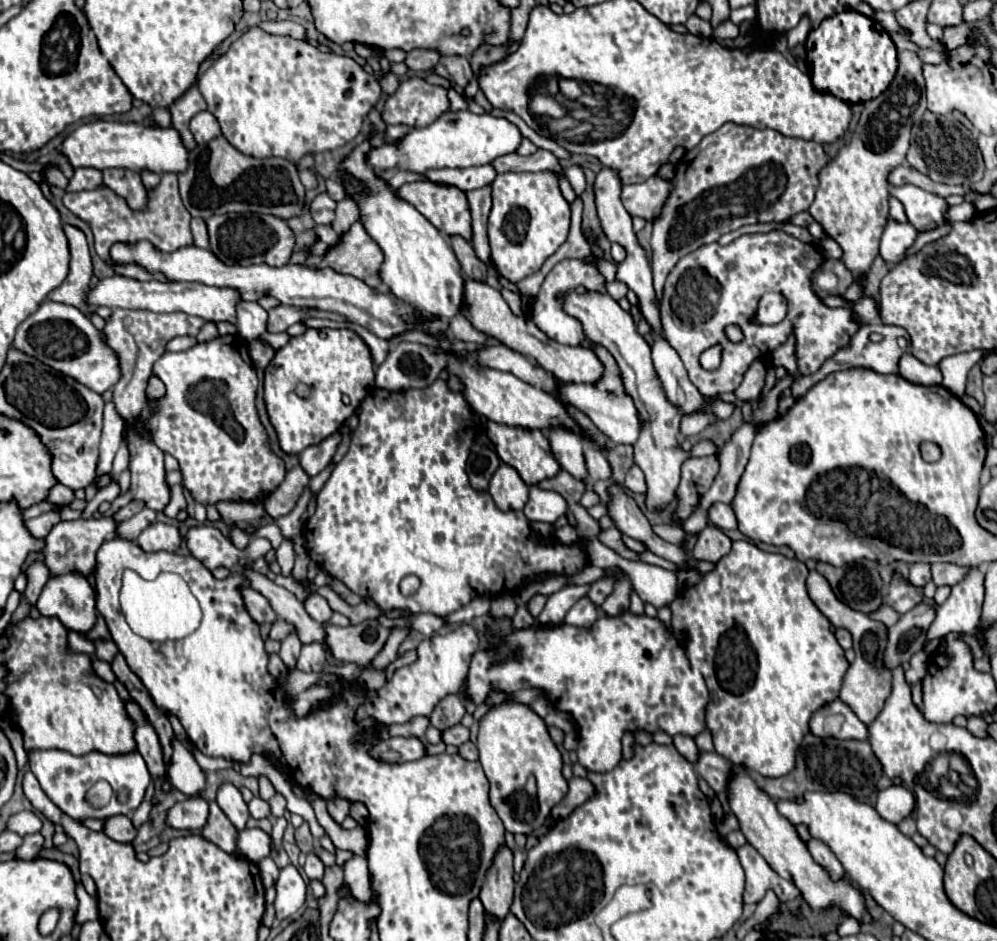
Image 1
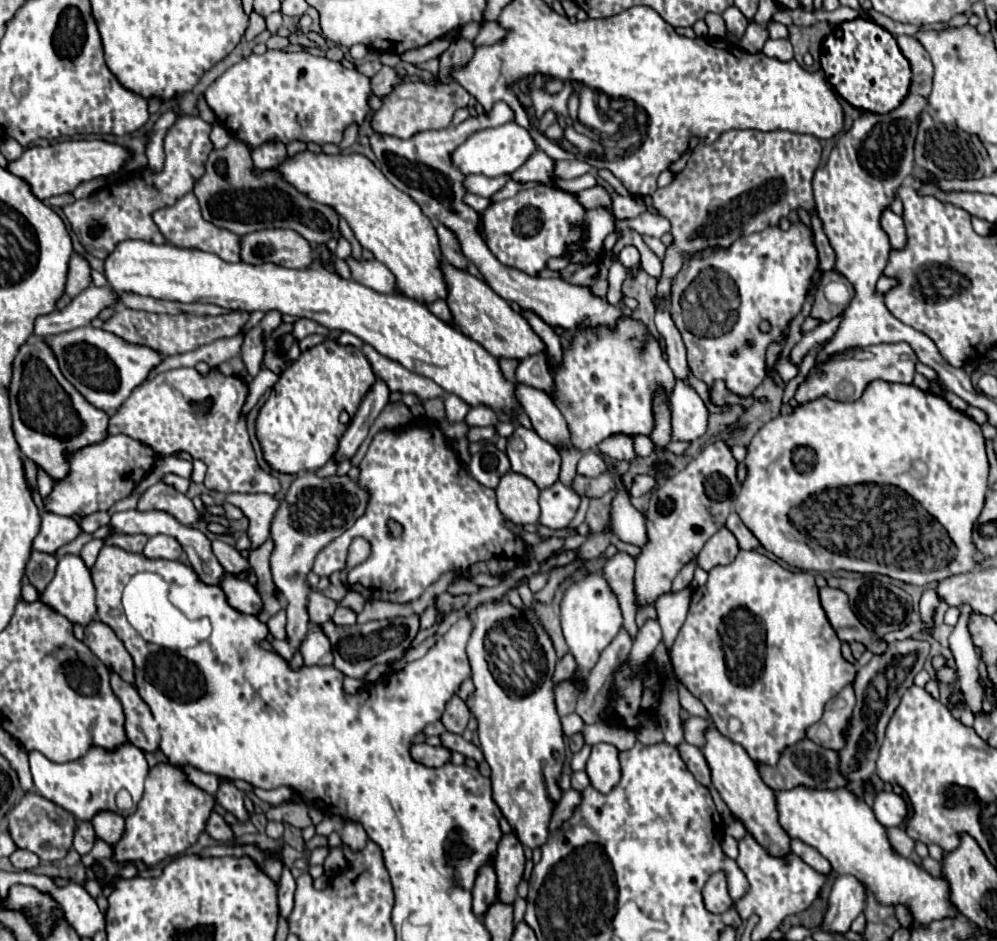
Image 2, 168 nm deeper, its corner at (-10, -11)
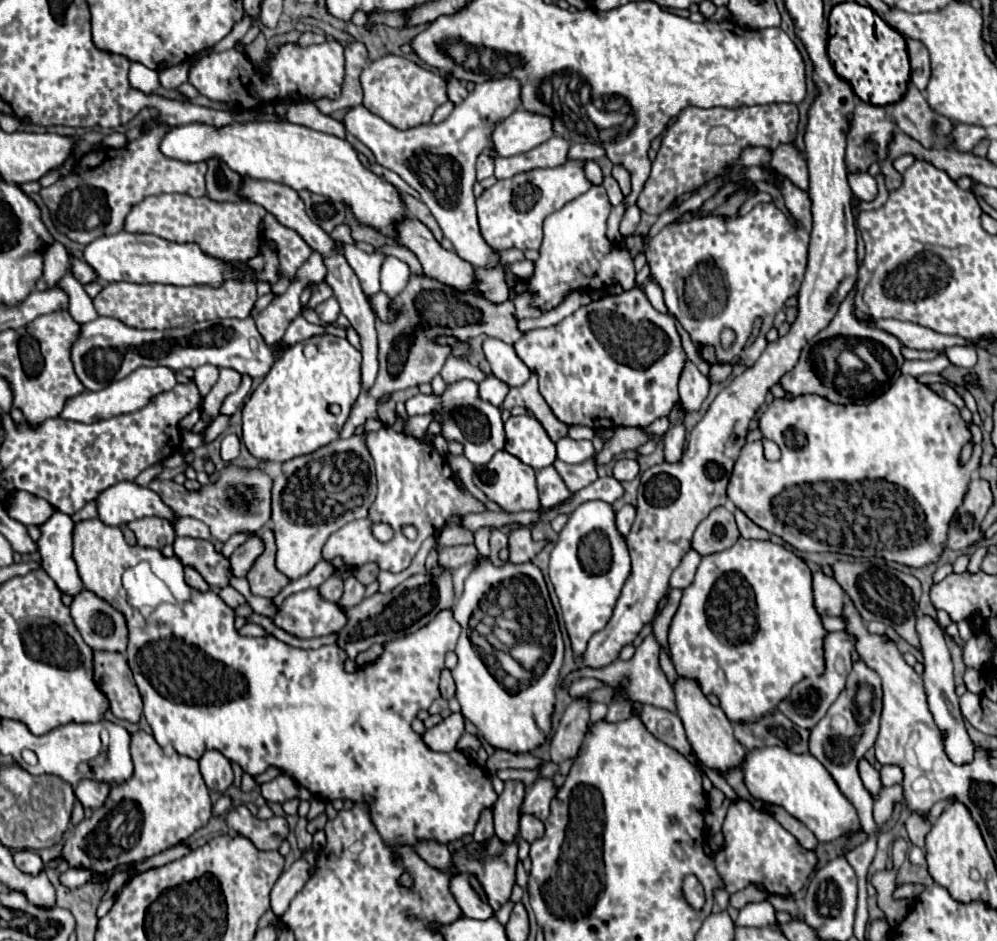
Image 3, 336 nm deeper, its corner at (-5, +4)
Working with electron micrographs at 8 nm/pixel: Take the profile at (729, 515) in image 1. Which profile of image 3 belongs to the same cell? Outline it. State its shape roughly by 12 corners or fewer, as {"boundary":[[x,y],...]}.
{"boundary":[[736,508],[738,530],[742,538],[768,540],[764,528],[756,526],[742,510]]}

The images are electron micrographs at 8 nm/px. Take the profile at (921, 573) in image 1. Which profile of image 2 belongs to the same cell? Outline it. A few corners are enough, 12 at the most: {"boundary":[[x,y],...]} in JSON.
{"boundary":[[925,589],[919,601],[923,625],[931,625],[931,617],[939,605],[935,589]]}

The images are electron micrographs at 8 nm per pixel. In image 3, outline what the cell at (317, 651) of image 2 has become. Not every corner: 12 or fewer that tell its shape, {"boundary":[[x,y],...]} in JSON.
{"boundary":[[318,588],[284,600],[274,624],[296,638],[342,630],[346,612]]}

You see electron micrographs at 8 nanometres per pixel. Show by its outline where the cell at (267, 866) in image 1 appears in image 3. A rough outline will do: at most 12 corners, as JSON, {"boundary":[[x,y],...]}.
{"boundary":[[246,806],[232,808],[226,822],[258,850],[278,850],[288,822],[258,820]]}

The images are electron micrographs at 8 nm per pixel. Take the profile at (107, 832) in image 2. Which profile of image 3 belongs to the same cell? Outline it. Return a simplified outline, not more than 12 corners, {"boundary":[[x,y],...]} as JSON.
{"boundary":[[80,780],[74,788],[84,808],[104,804],[110,786]]}

